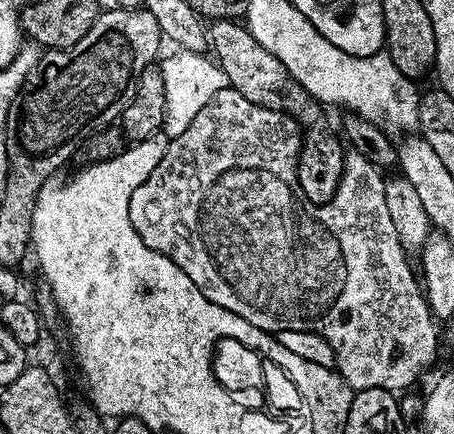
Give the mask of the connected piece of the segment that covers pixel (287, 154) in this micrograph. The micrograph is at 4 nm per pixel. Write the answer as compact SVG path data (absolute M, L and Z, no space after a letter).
M229 87L216 91L212 99L192 119L188 131L184 135L173 138L163 148L162 158L158 165L153 166L147 172L146 177L136 187L130 196L130 218L132 227L144 239L148 247L160 251L192 283L198 285L198 290L209 301L224 307L234 313L235 318L244 319L249 325L256 326L266 335L277 335L284 331L308 331L319 333L334 352L334 364L336 372L341 375L350 388L360 389L389 389L391 391L406 391L410 385L430 364L434 361L434 324L436 318L426 303L423 286L419 278L410 270L406 262L407 250L403 249L400 239L396 235L396 227L392 227L392 218L388 215L388 203L384 199L384 187L386 182L378 166L372 164L367 157L350 155L345 158L342 171L336 181L331 201L323 200L321 203L309 201L300 191L300 183L296 179L296 167L298 166L298 153L302 150L304 140L303 130L297 121L285 113L279 113L277 109L260 107L256 103L248 103L240 91Z

